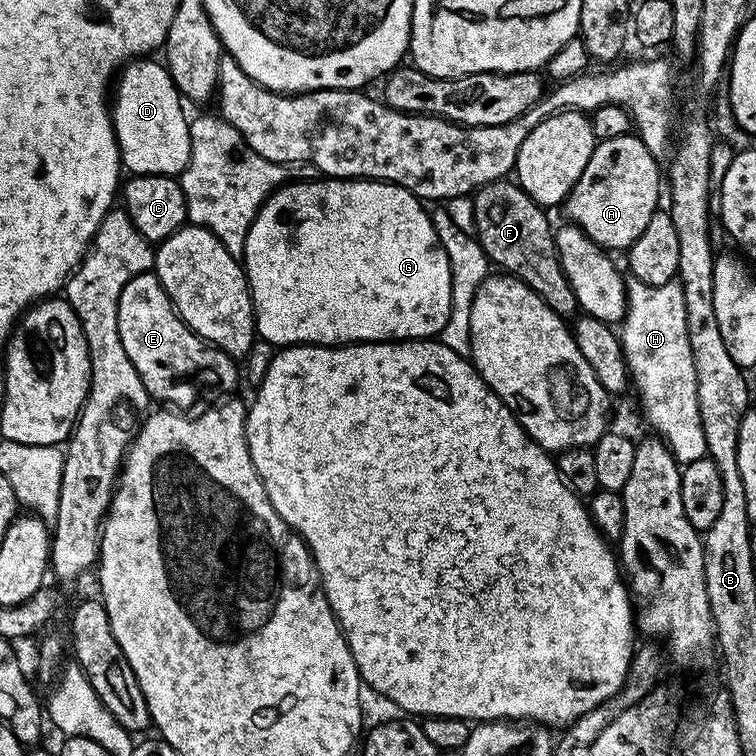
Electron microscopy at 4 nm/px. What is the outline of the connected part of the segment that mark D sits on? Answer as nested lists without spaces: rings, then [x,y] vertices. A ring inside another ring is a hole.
[[[131,61],[122,71],[122,78],[112,106],[113,128],[122,153],[122,164],[129,173],[145,176],[179,177],[189,164],[189,117],[186,118],[182,97],[159,61]]]

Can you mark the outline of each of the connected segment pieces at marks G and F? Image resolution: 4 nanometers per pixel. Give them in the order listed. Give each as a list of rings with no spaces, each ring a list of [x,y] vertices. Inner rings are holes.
[[[308,178],[303,182],[289,182],[277,187],[261,204],[256,212],[250,230],[244,234],[244,255],[242,267],[248,277],[248,291],[252,294],[252,313],[256,316],[256,330],[261,341],[269,340],[275,346],[299,346],[301,344],[319,344],[321,346],[343,346],[345,344],[359,344],[361,342],[391,342],[394,340],[422,340],[439,337],[441,330],[452,313],[452,279],[450,278],[450,262],[446,258],[446,250],[440,245],[438,234],[432,225],[429,209],[422,203],[420,197],[415,196],[400,184],[388,184],[385,180],[342,180],[339,178]]]
[[[505,178],[495,180],[492,184],[484,184],[476,189],[472,200],[472,224],[474,235],[480,241],[480,249],[488,255],[489,261],[493,265],[496,264],[497,269],[503,270],[505,273],[511,274],[520,280],[530,290],[534,290],[534,294],[538,294],[550,307],[553,308],[562,317],[572,318],[577,315],[578,305],[574,290],[568,285],[566,274],[560,265],[560,259],[556,253],[556,237],[554,235],[553,225],[548,225],[548,216],[541,205],[525,194],[524,189],[519,183],[513,182],[511,179]]]

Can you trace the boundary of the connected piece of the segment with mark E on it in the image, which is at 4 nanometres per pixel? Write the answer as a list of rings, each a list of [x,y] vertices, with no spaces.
[[[155,271],[143,272],[126,282],[122,298],[118,298],[118,334],[122,337],[122,347],[126,349],[126,354],[130,354],[130,362],[134,362],[153,401],[169,400],[172,403],[169,405],[188,410],[195,400],[203,398],[207,388],[212,388],[215,384],[218,391],[228,392],[224,394],[235,393],[232,391],[236,388],[237,361],[189,328],[187,322],[176,312],[172,299],[166,294]]]

